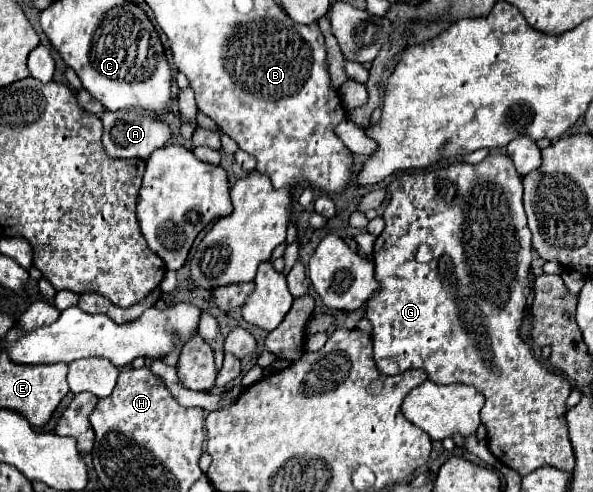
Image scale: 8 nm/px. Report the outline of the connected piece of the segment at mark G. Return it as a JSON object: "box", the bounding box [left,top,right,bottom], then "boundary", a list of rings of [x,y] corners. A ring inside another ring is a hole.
{"box":[364,155,576,475],"boundary":[[[488,155],[484,161],[480,161],[476,165],[450,163],[440,169],[422,169],[422,171],[404,173],[388,185],[388,193],[390,193],[390,201],[382,215],[386,227],[374,243],[374,267],[376,267],[376,281],[380,283],[380,289],[368,299],[368,303],[364,307],[364,317],[372,323],[370,337],[372,337],[372,345],[374,345],[376,369],[382,375],[400,375],[408,369],[424,369],[428,379],[434,383],[472,385],[486,399],[486,403],[482,407],[482,425],[486,427],[488,449],[500,463],[516,469],[520,475],[526,475],[528,471],[532,471],[532,467],[544,467],[544,465],[552,465],[552,467],[572,475],[576,461],[574,461],[574,449],[572,449],[572,443],[568,437],[568,425],[566,425],[566,413],[568,413],[566,401],[568,401],[572,387],[562,375],[548,371],[534,357],[530,345],[520,337],[520,323],[524,317],[526,299],[530,295],[528,273],[530,273],[530,261],[532,261],[532,243],[530,243],[530,229],[526,225],[526,213],[522,207],[522,177],[518,175],[512,159],[508,155]],[[420,245],[430,247],[432,261],[428,261],[428,263],[416,261],[416,253],[418,253]]]}

